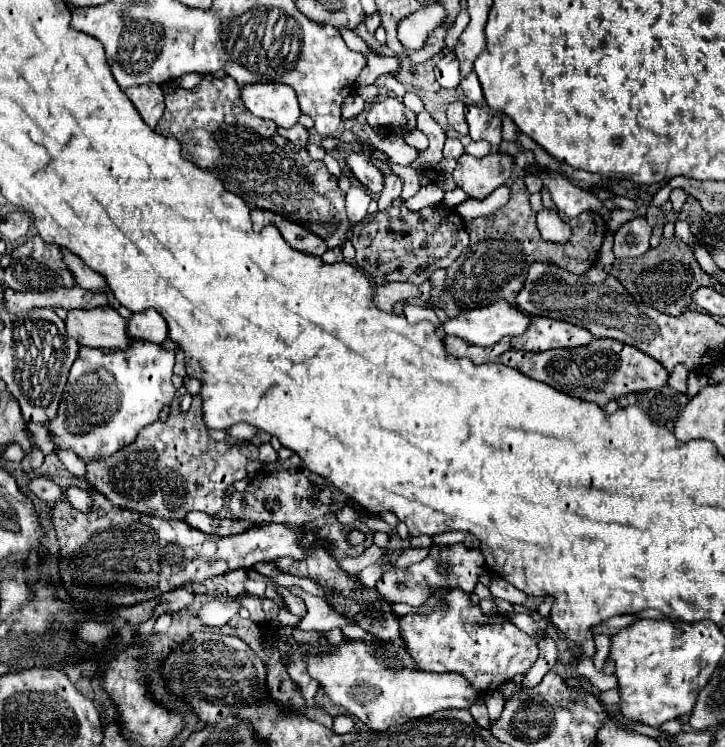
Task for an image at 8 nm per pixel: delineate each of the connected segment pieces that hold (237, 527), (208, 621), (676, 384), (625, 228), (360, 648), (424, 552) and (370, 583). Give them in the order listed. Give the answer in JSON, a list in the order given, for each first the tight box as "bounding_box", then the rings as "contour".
[{"bounding_box":[185,511,255,537],"contour":[[[195,511],[189,513],[189,515],[185,517],[185,521],[187,521],[191,527],[195,527],[195,529],[207,533],[207,535],[217,535],[217,537],[239,535],[239,533],[245,533],[245,531],[249,531],[251,527],[255,527],[255,523],[249,523],[249,521],[231,519],[231,517],[219,519],[219,517],[211,517],[211,515],[199,513],[199,511],[197,511],[197,513],[195,513]]]},{"bounding_box":[199,599,241,625],"contour":[[[233,599],[233,601],[209,601],[207,605],[201,607],[199,619],[205,625],[225,625],[239,613],[239,609],[241,609],[239,599]]]},{"bounding_box":[667,365,687,393],"contour":[[[677,365],[671,373],[669,373],[669,379],[667,379],[667,385],[669,387],[673,387],[675,391],[679,391],[679,393],[685,393],[687,391],[687,387],[685,387],[685,383],[687,383],[687,369],[685,369],[685,365]]]},{"bounding_box":[613,217,651,259],"contour":[[[635,217],[633,221],[627,221],[619,227],[615,233],[613,253],[617,259],[629,259],[639,257],[649,249],[649,237],[651,237],[651,225],[645,217]]]},{"bounding_box":[309,639,483,731],"contour":[[[403,639],[397,641],[381,641],[377,645],[369,645],[363,641],[349,641],[341,645],[339,649],[333,649],[325,655],[313,653],[309,657],[309,675],[319,681],[319,685],[325,689],[325,695],[331,699],[331,703],[341,705],[351,715],[357,715],[371,731],[387,731],[393,725],[405,723],[407,719],[419,719],[427,717],[441,709],[467,709],[473,699],[483,697],[481,693],[473,691],[469,683],[457,675],[457,673],[425,673],[419,671],[413,659],[403,649]]]},{"bounding_box":[393,548,429,568],"contour":[[[412,548],[406,549],[393,565],[395,568],[407,568],[415,563],[421,562],[429,554],[428,548]]]},{"bounding_box":[359,563,383,589],"contour":[[[377,563],[377,565],[369,565],[369,567],[365,567],[361,573],[359,573],[359,585],[363,587],[363,589],[367,589],[367,587],[375,587],[375,583],[377,583],[377,579],[383,575],[383,569],[381,569],[381,563]]]}]

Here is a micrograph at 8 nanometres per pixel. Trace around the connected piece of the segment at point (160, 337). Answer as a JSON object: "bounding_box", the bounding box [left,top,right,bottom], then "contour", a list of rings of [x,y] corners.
{"bounding_box":[127,309,167,343],"contour":[[[145,309],[141,313],[133,313],[127,323],[127,333],[133,339],[163,343],[167,339],[167,323],[155,309]]]}

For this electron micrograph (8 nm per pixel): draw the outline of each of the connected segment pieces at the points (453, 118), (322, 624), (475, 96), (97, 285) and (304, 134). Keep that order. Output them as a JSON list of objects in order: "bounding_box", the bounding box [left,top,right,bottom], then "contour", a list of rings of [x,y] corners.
[{"bounding_box":[447,101,467,135],"contour":[[[453,101],[449,103],[447,107],[447,119],[449,119],[449,125],[459,131],[461,135],[467,135],[467,121],[465,121],[465,103],[463,101]]]},{"bounding_box":[291,589,355,631],"contour":[[[291,589],[291,593],[299,595],[305,601],[307,611],[309,611],[309,615],[305,615],[297,627],[301,627],[301,629],[325,629],[325,631],[329,631],[333,627],[341,629],[341,627],[347,627],[347,625],[355,625],[355,621],[347,619],[343,613],[331,609],[331,605],[327,605],[325,599],[309,595],[309,593],[301,591],[301,589]]]},{"bounding_box":[460,71,484,103],"contour":[[[471,71],[467,77],[461,80],[460,86],[466,97],[468,97],[472,102],[481,103],[484,101],[482,88],[476,73],[473,72],[474,71]]]},{"bounding_box":[63,251,109,293],"contour":[[[63,251],[63,253],[65,253],[65,263],[69,263],[79,287],[87,291],[101,291],[101,293],[109,291],[107,281],[101,273],[93,271],[91,267],[85,267],[85,263],[81,263],[81,259],[77,259],[77,255],[73,255],[71,251]]]},{"bounding_box":[279,123,309,147],"contour":[[[297,123],[295,127],[289,127],[289,129],[279,127],[279,133],[281,133],[285,139],[289,139],[291,143],[297,143],[297,147],[305,147],[305,145],[307,145],[309,131],[307,131],[301,123]]]}]

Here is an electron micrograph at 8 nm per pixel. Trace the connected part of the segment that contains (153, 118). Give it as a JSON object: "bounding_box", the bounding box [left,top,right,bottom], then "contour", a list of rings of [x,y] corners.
{"bounding_box":[125,85,163,129],"contour":[[[139,85],[133,89],[127,89],[125,95],[131,99],[135,109],[139,111],[141,119],[155,129],[157,121],[163,115],[163,91],[159,85]]]}

